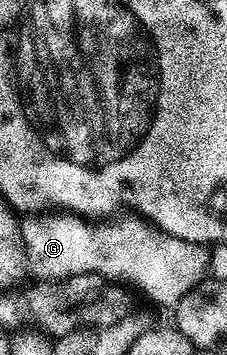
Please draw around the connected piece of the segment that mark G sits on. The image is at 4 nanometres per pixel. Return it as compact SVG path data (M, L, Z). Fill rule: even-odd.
M43 214L22 221L25 264L30 275L32 272L40 281L64 280L66 276L101 276L123 286L140 284L151 291L153 299L174 306L208 275L209 256L200 245L164 236L138 219L123 220L108 228L90 228L87 225L90 223L82 219L71 218L67 224L66 218L63 214Z

